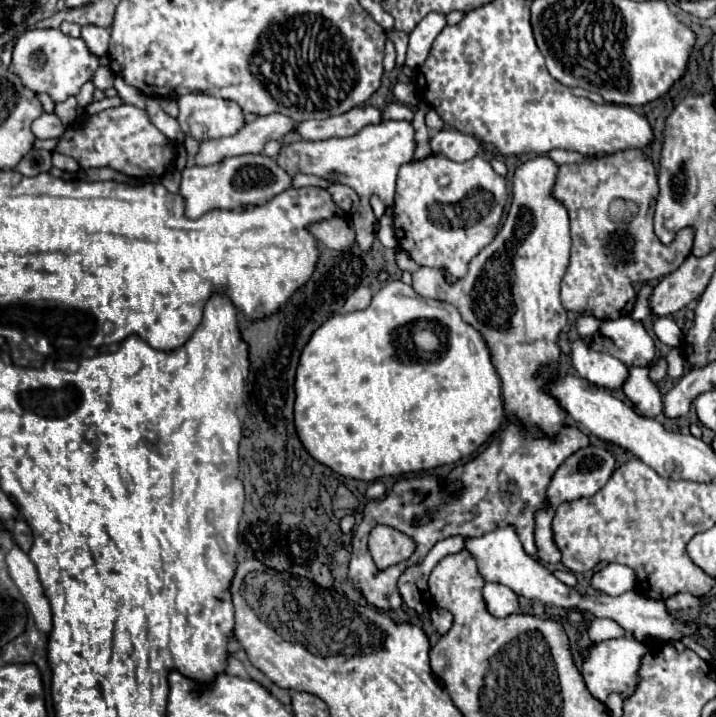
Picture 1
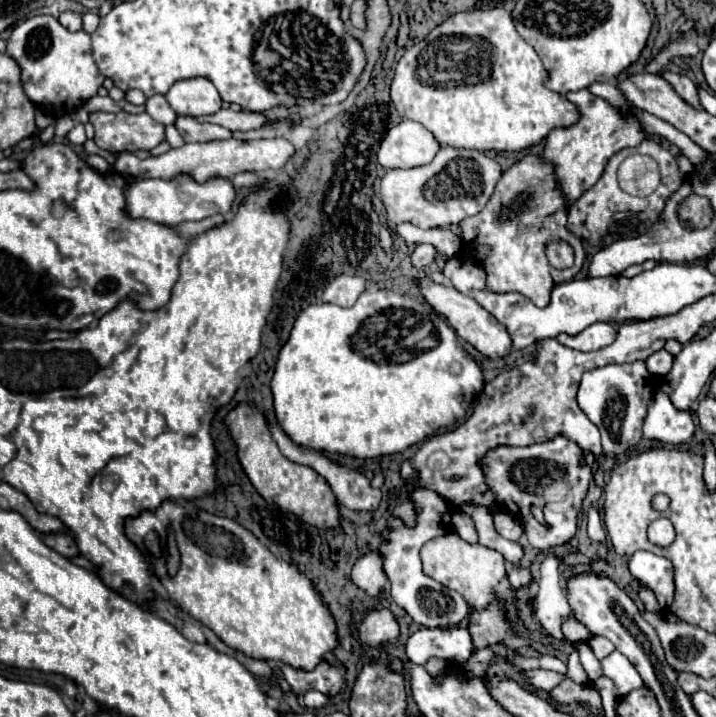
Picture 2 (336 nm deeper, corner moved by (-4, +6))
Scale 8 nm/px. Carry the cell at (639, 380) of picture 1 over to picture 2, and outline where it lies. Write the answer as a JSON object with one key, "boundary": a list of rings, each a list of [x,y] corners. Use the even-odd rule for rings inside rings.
{"boundary":[[[656,391],[644,419],[644,437],[670,445],[690,443],[694,439],[692,417],[686,411],[678,411],[666,393]]]}

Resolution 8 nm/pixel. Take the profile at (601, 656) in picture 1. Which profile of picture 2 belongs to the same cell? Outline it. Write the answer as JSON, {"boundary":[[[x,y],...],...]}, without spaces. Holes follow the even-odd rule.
{"boundary":[[[592,637],[592,639],[588,641],[588,645],[590,645],[590,649],[594,651],[594,655],[596,655],[598,659],[604,659],[604,657],[608,657],[608,655],[614,651],[612,643],[610,643],[608,639],[604,639],[604,637]]]}

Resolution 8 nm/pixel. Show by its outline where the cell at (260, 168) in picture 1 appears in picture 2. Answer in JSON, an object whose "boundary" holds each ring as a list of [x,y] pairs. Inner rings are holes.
{"boundary":[[[176,177],[176,179],[142,179],[130,183],[124,189],[126,205],[124,211],[132,219],[148,219],[152,223],[174,227],[182,221],[202,221],[216,213],[228,213],[232,209],[236,189],[232,187],[230,179],[214,177],[206,183],[196,183],[190,177]]]}

